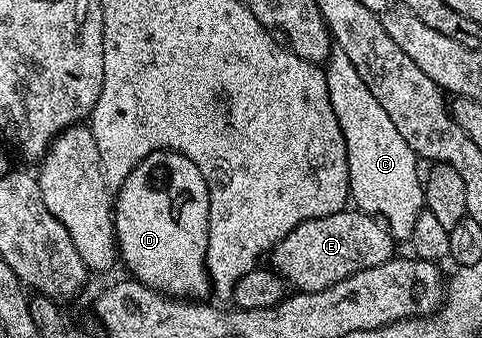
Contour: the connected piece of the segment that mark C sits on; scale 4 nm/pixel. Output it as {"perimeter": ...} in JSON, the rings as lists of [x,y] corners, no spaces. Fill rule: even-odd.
{"perimeter":[[[331,50],[324,64],[328,97],[332,101],[332,113],[340,121],[340,133],[344,133],[344,145],[348,153],[348,177],[350,199],[357,210],[385,223],[387,231],[398,241],[409,241],[416,219],[424,208],[424,179],[418,176],[420,160],[414,150],[400,137],[392,117],[384,113],[380,101],[364,85],[356,65],[348,61],[348,53]]]}

